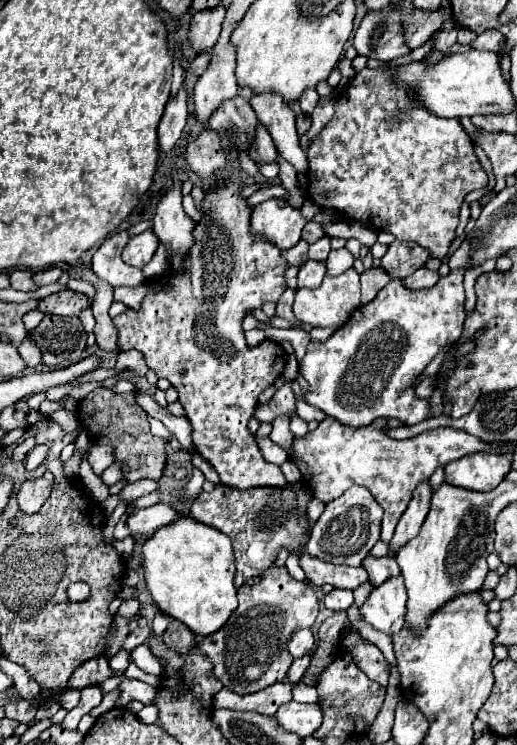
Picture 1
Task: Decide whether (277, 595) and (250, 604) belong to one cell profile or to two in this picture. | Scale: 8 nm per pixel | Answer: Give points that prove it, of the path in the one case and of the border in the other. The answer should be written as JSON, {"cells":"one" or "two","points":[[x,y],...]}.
{"cells":"one","points":[[264,597]]}

